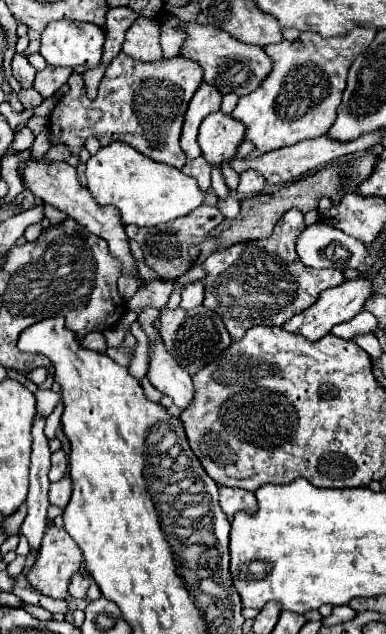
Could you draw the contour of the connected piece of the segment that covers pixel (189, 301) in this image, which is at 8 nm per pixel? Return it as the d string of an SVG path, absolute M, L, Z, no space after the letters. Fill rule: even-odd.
M197 280L193 284L185 286L185 292L181 294L181 308L189 310L189 308L197 308L203 304L203 296L205 294L205 284L203 280Z

